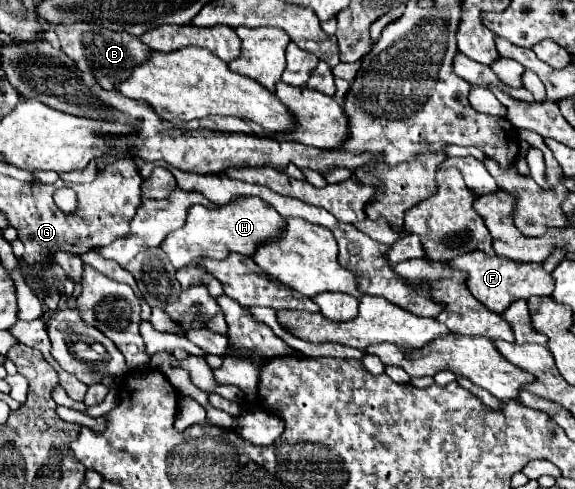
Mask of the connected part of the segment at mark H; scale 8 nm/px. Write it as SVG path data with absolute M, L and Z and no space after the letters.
M246 197L238 199L230 205L218 207L218 209L206 209L202 205L194 205L188 211L188 221L184 227L178 231L170 233L162 249L170 257L172 265L176 269L190 265L198 257L212 257L212 259L224 259L230 253L240 253L240 255L252 255L256 247L270 239L278 239L278 235L284 231L286 221L278 215L278 211L268 205L266 201L258 197Z

